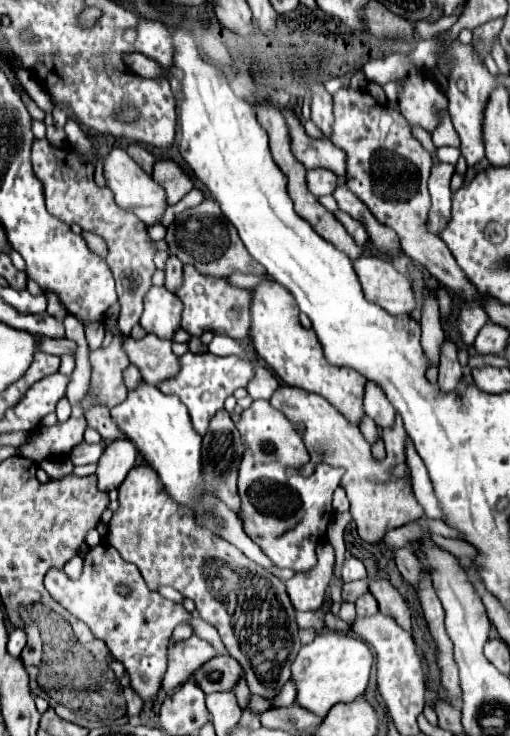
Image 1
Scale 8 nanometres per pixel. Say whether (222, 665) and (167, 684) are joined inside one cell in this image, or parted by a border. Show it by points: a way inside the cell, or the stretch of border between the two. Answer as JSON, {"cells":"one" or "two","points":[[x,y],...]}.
{"cells":"two","points":[[193,678],[194,674],[200,668],[204,667],[204,664],[207,664],[210,660],[213,660],[216,656],[219,655]]}

